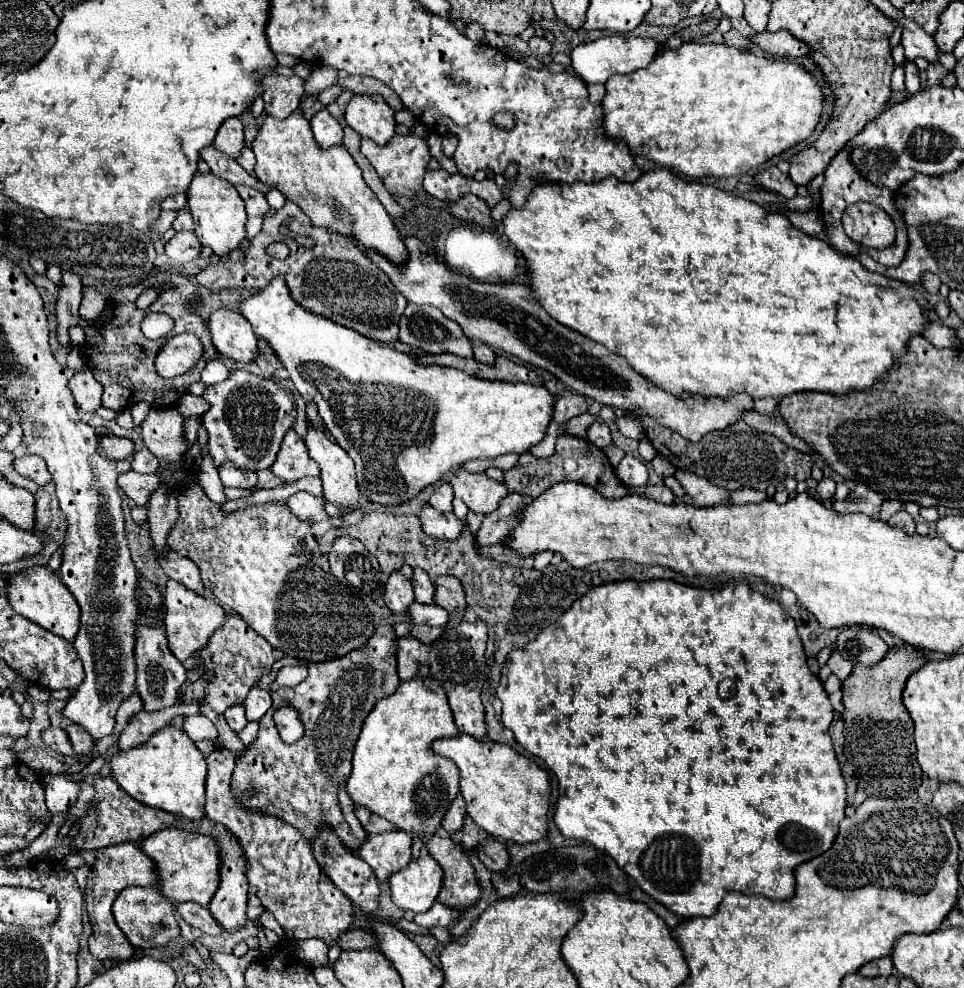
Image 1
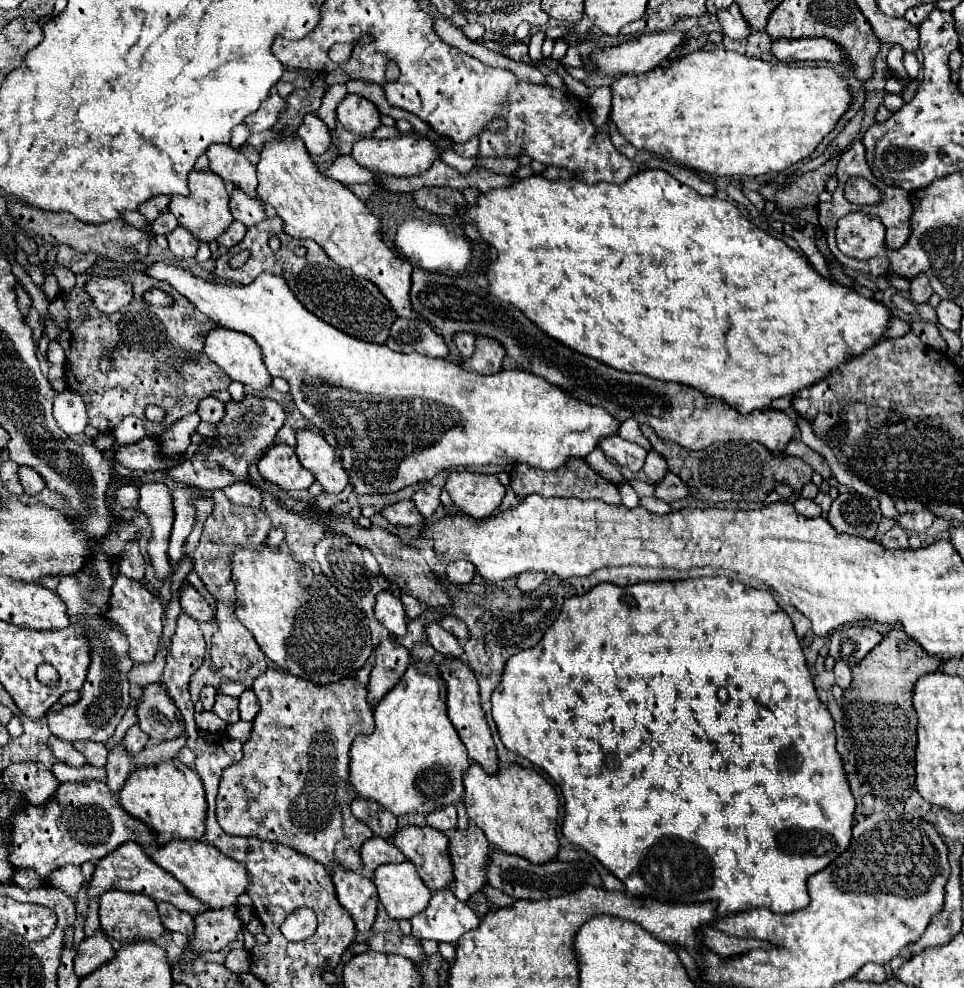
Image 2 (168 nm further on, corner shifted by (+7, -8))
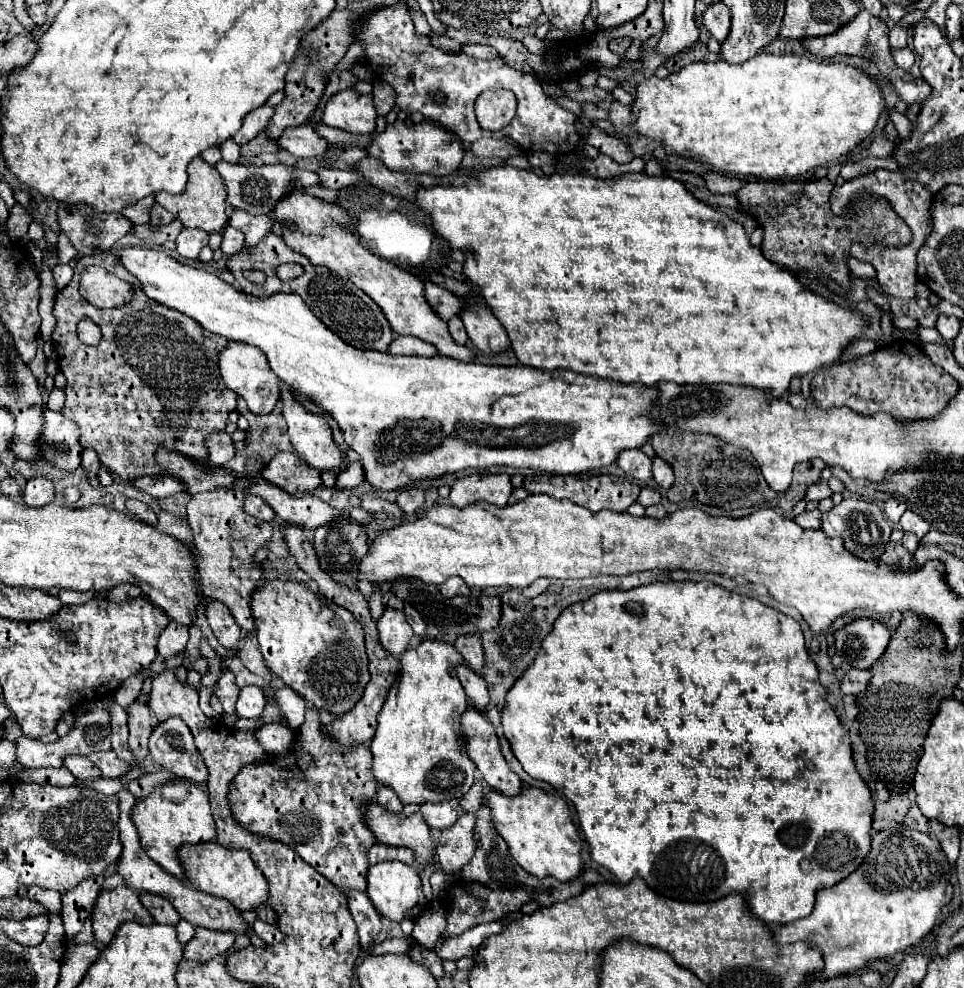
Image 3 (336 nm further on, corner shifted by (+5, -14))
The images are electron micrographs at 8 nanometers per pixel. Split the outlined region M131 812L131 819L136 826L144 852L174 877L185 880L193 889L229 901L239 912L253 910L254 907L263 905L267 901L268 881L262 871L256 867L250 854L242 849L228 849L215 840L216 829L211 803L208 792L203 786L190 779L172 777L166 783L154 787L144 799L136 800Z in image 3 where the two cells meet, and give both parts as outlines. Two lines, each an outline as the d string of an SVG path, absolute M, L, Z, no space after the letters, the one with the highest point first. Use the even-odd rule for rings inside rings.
M172 777L166 783L154 787L144 799L136 800L131 812L132 822L136 826L140 844L146 855L178 879L185 880L177 856L178 848L185 844L215 840L215 821L208 792L190 779Z
M212 840L181 845L177 856L184 871L185 881L193 889L229 901L239 912L253 910L254 907L263 905L269 897L266 876L256 867L246 850L228 849Z

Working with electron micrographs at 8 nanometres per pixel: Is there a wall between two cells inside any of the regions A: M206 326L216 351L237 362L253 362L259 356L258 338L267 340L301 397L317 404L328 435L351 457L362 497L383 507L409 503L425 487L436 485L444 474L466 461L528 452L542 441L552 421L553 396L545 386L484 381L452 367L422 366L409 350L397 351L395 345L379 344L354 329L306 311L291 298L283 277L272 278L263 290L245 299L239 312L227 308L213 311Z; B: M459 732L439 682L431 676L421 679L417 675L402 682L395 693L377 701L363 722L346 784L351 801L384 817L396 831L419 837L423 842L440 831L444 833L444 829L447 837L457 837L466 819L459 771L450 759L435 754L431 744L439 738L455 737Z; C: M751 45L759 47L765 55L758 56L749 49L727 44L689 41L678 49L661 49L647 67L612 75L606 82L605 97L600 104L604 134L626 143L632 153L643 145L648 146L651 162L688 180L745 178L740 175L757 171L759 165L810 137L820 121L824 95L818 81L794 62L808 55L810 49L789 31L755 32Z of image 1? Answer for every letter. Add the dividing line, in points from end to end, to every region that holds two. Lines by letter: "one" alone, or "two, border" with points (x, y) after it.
A: two, border (237, 312), (251, 326), (257, 338)
B: two, border (459, 794), (454, 797), (443, 814), (439, 826), (441, 830)
C: two, border (765, 55), (779, 57), (793, 60)

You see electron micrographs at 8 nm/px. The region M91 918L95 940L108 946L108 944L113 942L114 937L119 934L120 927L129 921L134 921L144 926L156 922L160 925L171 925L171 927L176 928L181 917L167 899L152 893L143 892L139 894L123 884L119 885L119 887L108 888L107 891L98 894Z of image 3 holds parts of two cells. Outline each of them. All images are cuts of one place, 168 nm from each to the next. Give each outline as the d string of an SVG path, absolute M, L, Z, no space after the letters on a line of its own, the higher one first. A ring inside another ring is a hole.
M125 884L100 892L98 899L95 899L91 918L95 940L106 946L113 942L124 923L134 921L148 926L155 922L142 905L140 894Z
M143 892L140 893L140 901L144 905L144 908L150 912L156 923L160 925L171 925L171 927L176 928L181 917L167 899L152 893Z

